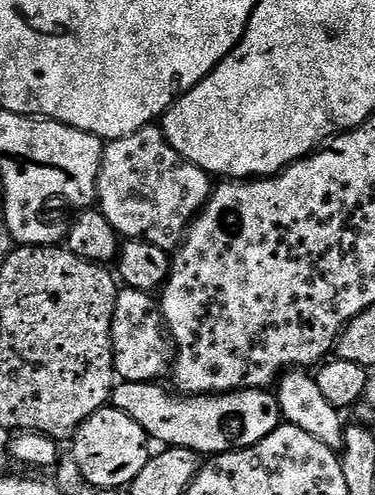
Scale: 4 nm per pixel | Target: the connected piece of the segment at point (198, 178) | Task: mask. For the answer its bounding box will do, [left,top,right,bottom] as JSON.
[96,123,213,250]

